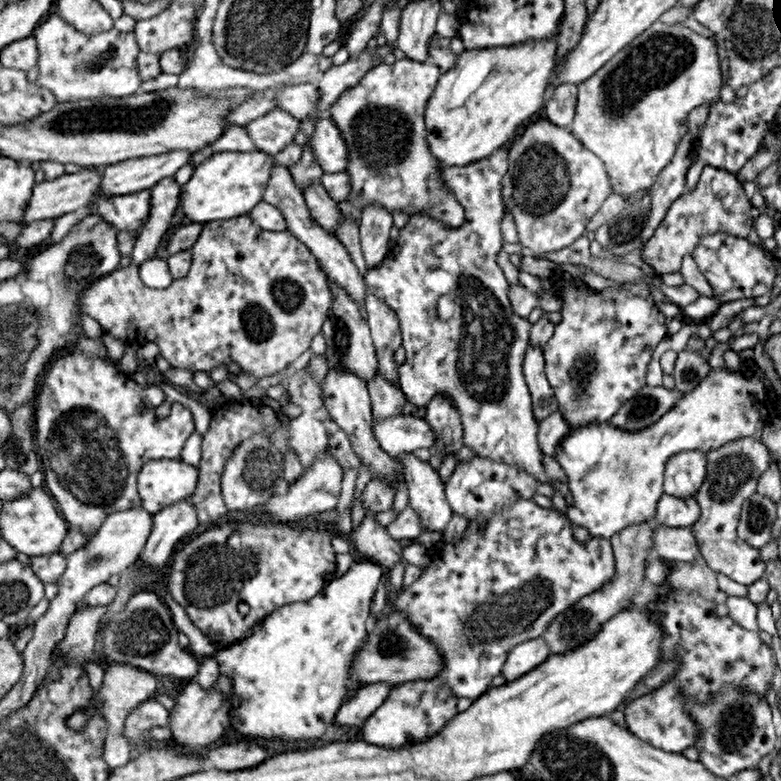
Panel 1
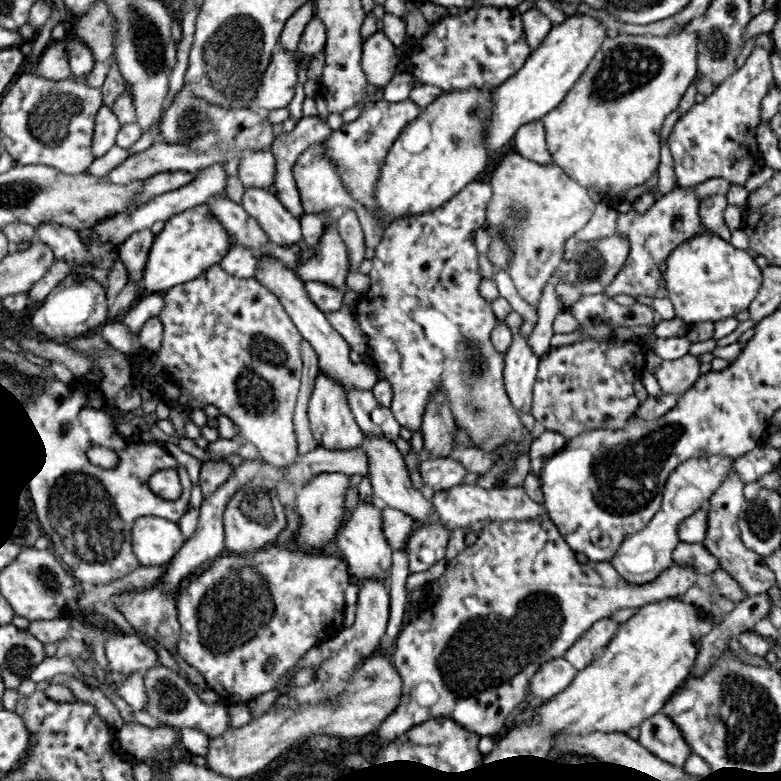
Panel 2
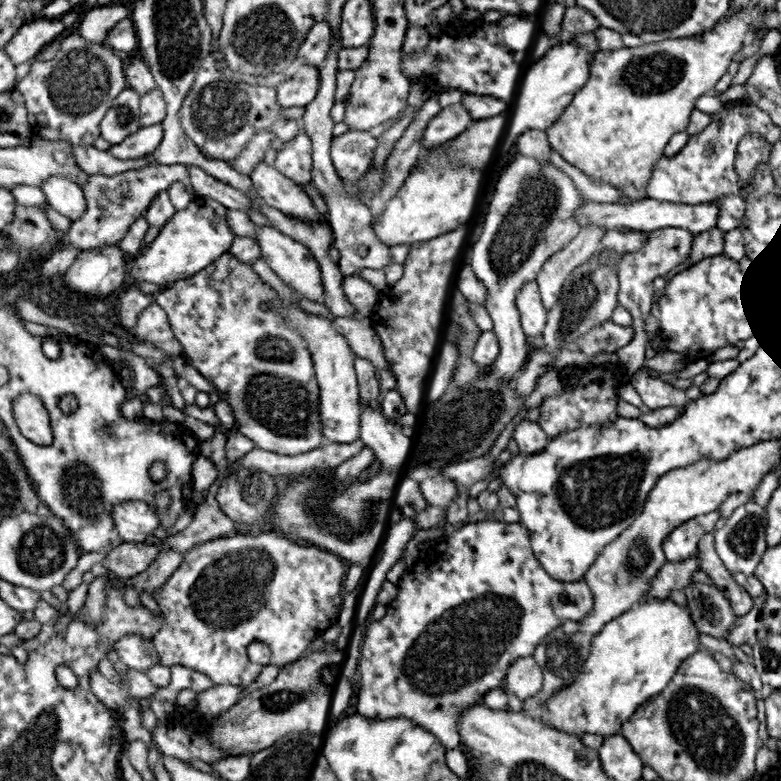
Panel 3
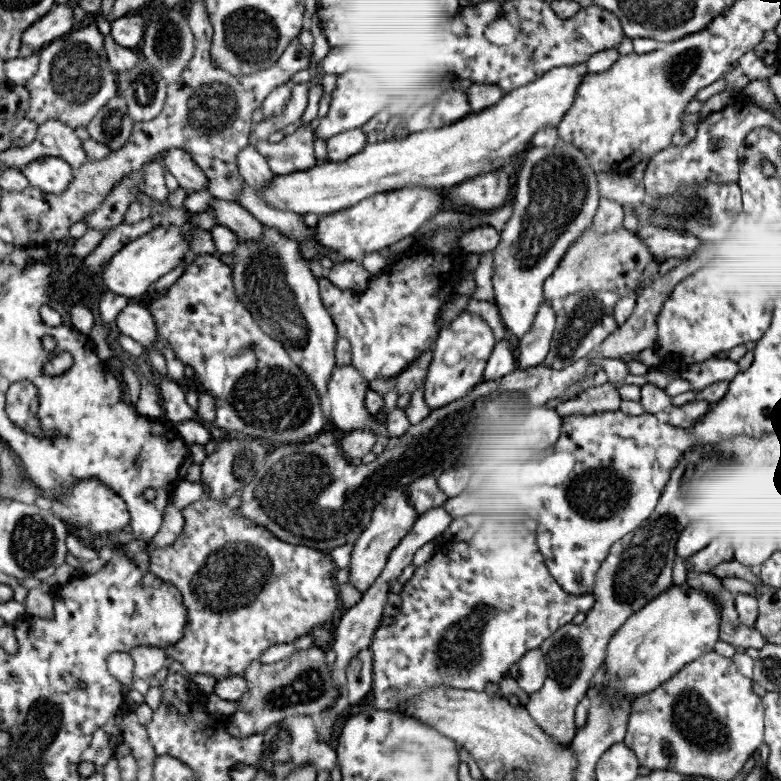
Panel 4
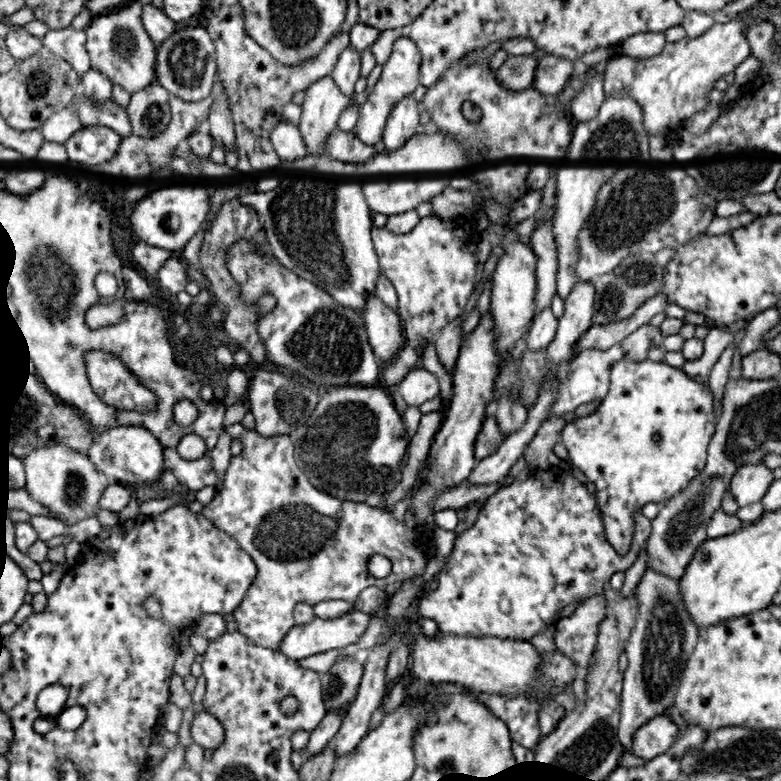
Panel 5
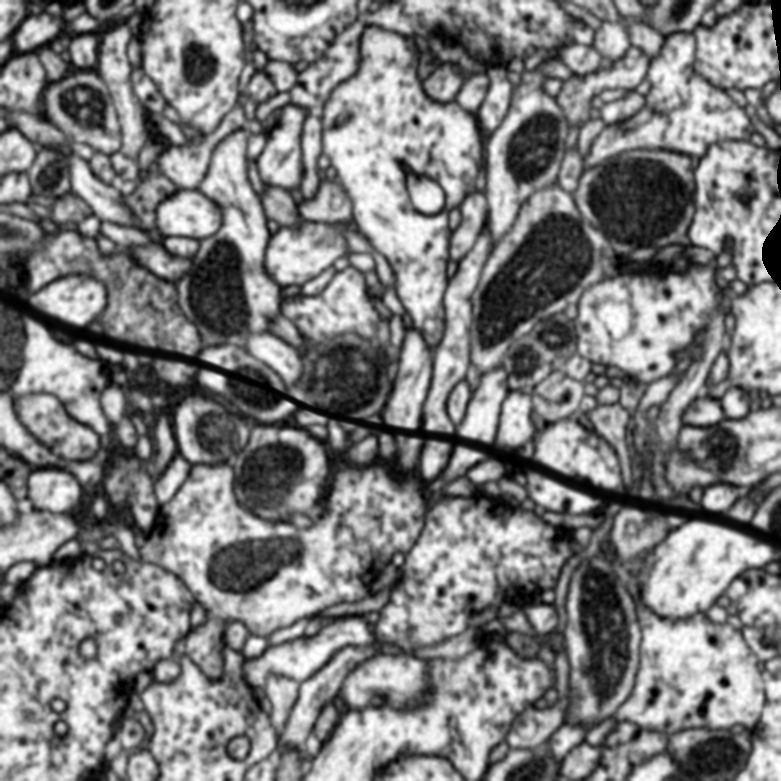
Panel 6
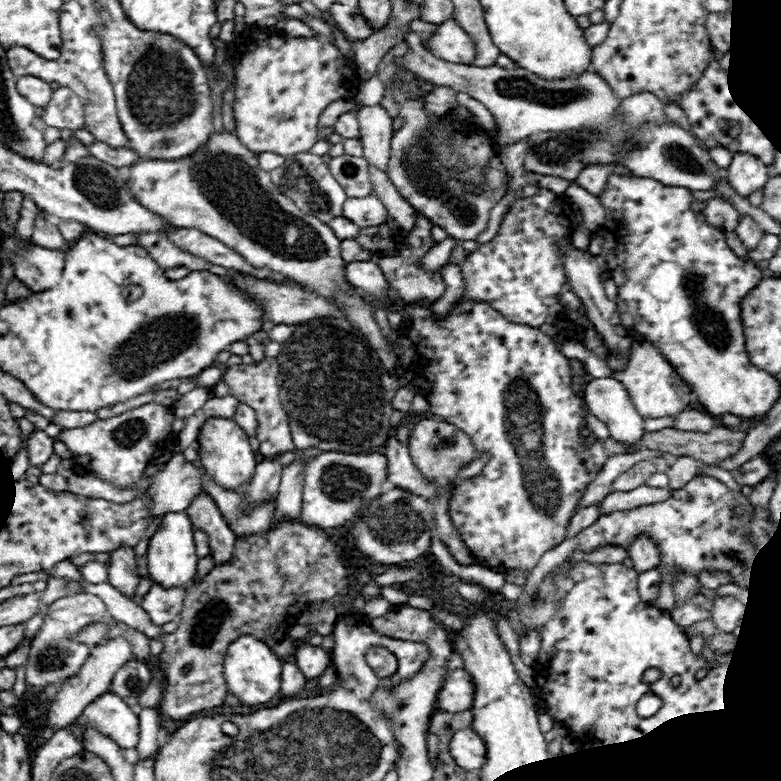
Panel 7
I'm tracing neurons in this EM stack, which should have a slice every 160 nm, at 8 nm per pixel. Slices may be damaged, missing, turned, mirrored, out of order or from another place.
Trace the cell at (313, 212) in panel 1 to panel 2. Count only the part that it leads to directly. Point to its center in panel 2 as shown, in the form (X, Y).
(281, 228)

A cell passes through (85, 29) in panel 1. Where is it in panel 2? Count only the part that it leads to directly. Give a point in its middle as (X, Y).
(52, 64)

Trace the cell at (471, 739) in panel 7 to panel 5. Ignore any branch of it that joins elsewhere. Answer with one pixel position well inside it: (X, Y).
(68, 484)

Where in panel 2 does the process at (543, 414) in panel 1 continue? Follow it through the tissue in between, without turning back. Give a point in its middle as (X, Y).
(521, 367)

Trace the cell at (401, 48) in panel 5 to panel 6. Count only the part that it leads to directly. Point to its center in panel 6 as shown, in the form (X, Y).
(280, 165)

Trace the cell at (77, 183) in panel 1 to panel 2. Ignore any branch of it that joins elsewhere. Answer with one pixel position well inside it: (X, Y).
(24, 267)

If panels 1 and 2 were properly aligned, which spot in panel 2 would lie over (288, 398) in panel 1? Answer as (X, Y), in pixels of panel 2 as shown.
(282, 446)

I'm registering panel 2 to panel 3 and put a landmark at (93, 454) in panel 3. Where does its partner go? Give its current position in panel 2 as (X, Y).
(91, 476)

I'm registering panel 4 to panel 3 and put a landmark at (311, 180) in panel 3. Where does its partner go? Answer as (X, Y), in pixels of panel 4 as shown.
(300, 177)

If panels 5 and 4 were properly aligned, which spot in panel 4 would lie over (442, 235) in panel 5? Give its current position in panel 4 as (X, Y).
(392, 286)

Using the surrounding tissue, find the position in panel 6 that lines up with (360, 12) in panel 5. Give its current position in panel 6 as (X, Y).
(265, 49)

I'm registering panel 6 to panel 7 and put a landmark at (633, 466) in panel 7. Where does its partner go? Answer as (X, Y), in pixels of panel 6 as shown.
(275, 654)

